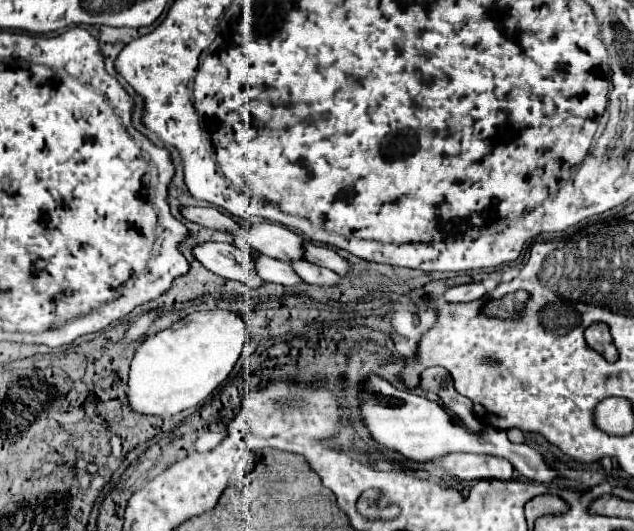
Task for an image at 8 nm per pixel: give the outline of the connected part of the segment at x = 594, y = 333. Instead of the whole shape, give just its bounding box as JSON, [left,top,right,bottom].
[584,323,618,361]

